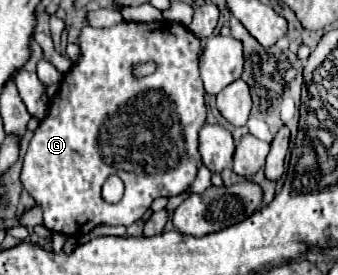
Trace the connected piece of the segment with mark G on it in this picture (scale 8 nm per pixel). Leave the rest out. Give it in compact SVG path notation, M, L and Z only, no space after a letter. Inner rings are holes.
M167 20L147 22L147 24L123 22L123 24L117 24L117 26L111 26L111 28L85 26L81 30L81 36L79 38L81 38L81 42L79 42L81 58L69 70L69 74L65 74L65 78L61 82L61 90L51 100L49 112L47 112L45 120L33 132L33 138L29 142L29 150L27 150L25 158L23 158L23 168L21 168L21 182L23 182L25 190L33 196L33 200L37 204L41 204L43 218L45 218L43 224L51 232L61 232L61 234L67 234L67 236L87 234L95 226L101 226L101 224L111 224L111 226L125 224L125 226L129 226L129 224L139 222L143 218L143 214L149 210L149 206L151 206L151 202L155 198L159 198L159 196L173 198L173 196L179 196L179 194L189 194L189 188L191 188L191 184L193 184L193 180L197 176L197 170L203 166L203 162L199 158L199 130L201 130L201 126L205 124L205 118L207 118L207 110L205 110L205 90L203 90L203 82L201 82L199 70L197 70L197 60L199 60L201 44L199 44L199 40L185 26L175 24L175 22L167 22ZM137 62L155 62L157 64L157 70L151 76L145 76L145 78L133 78L131 66L137 64ZM111 174L117 174L125 182L125 194L123 194L121 202L117 202L117 204L109 204L101 196L101 186L103 186L103 182Z

